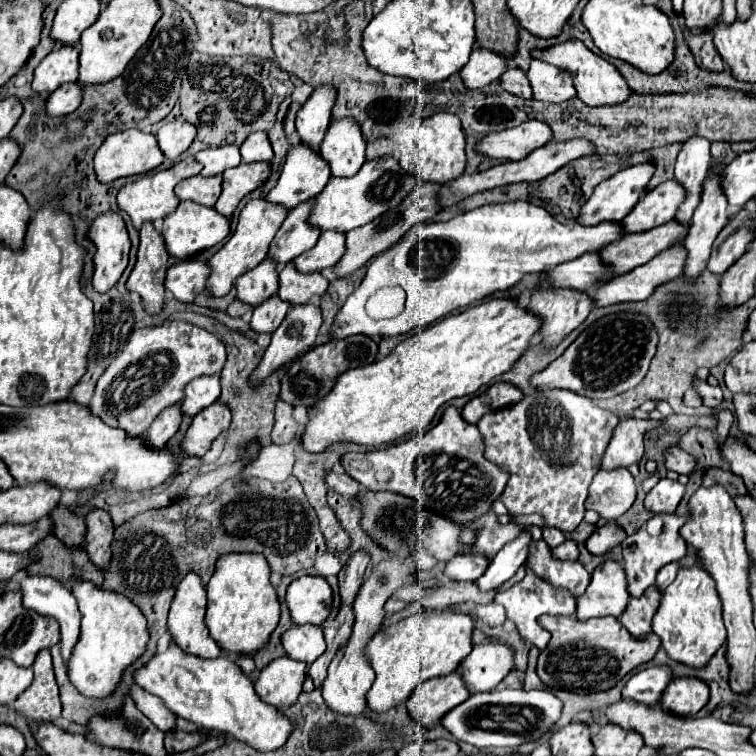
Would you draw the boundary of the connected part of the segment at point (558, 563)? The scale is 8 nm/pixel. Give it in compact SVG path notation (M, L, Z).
M531 540L525 568L557 588L567 588L575 598L589 586L589 572L583 568L583 564L553 558L545 540Z

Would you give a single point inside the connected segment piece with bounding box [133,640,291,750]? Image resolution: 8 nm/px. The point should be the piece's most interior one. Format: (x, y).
(214, 694)

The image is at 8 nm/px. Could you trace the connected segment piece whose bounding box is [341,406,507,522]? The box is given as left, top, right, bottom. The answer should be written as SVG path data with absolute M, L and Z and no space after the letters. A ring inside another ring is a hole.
M449 406L437 426L433 426L429 432L423 432L419 436L413 436L409 440L403 440L399 444L391 444L383 450L371 450L371 452L347 452L341 456L341 464L345 472L363 484L367 490L387 490L405 494L411 498L421 500L423 496L431 498L431 506L441 510L443 514L449 514L455 522L471 522L473 518L479 518L481 514L491 510L491 502L495 502L507 482L505 470L491 464L487 458L483 458L483 440L475 424L469 424L461 418L459 410L455 406Z

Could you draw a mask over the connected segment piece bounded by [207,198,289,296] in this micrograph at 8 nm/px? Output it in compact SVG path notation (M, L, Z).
M253 198L245 204L245 208L241 210L239 214L239 222L237 222L237 228L235 228L235 234L227 240L227 244L209 260L211 268L213 268L213 274L209 278L209 292L213 296L225 296L235 280L253 270L257 264L261 264L269 252L269 244L273 242L273 234L277 234L281 222L287 218L289 210L281 204L273 204L265 198Z

